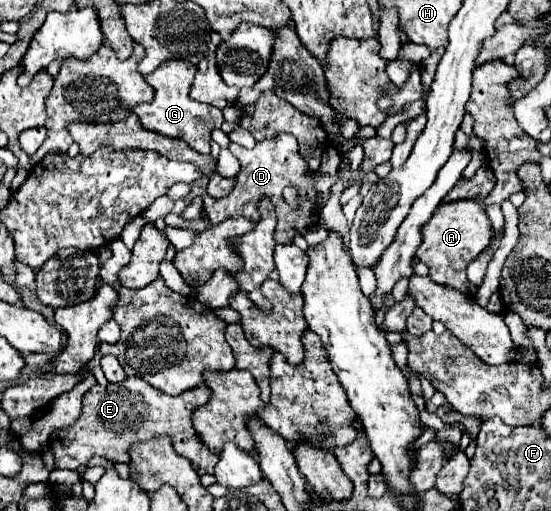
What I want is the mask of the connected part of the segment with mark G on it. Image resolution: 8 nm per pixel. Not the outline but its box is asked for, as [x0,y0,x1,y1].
[133,61,223,153]

